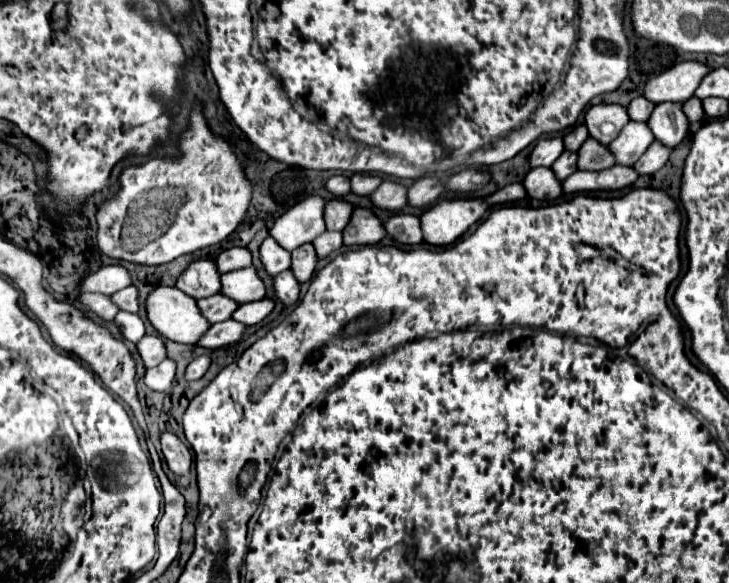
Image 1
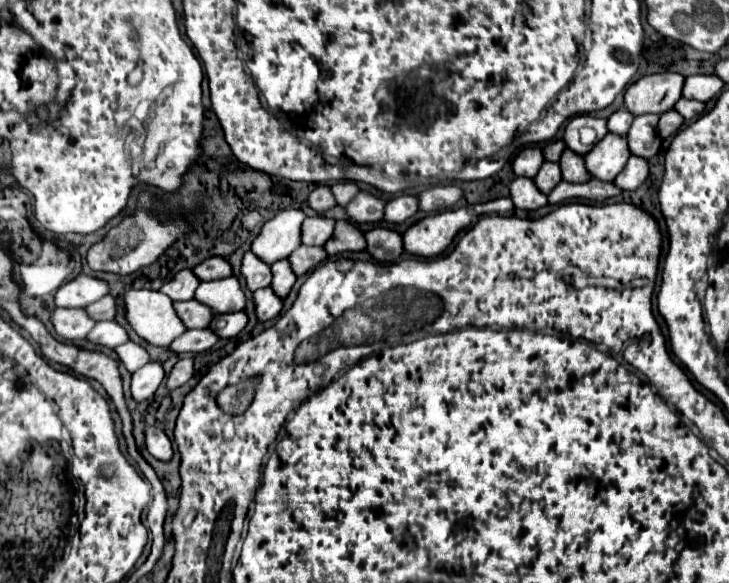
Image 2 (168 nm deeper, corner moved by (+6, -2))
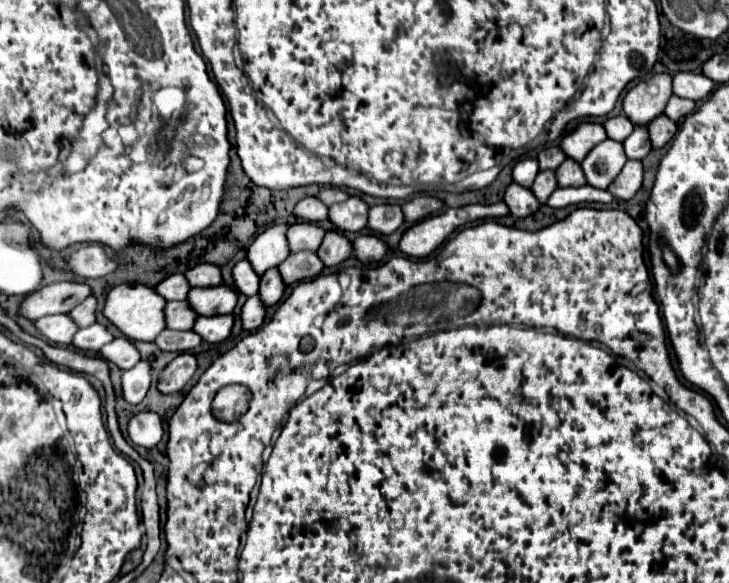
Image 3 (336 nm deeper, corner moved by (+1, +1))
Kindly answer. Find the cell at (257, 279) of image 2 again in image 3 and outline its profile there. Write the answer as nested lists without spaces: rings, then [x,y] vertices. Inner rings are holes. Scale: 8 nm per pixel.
[[[243,259],[233,267],[233,277],[235,277],[235,285],[241,293],[245,293],[247,297],[257,295],[257,287],[259,287],[261,277],[257,273],[253,273],[249,259]]]

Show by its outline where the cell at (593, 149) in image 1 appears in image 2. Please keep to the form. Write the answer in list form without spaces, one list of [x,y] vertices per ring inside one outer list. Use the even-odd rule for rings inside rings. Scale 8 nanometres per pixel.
[[[564,150],[560,158],[560,170],[562,170],[562,180],[566,182],[588,182],[590,174],[584,170],[582,156],[578,156],[572,150]]]

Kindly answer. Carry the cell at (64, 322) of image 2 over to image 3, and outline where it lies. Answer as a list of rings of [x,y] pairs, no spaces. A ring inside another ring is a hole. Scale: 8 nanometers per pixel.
[[[47,315],[35,321],[37,329],[43,333],[43,337],[57,345],[69,345],[73,341],[75,331],[79,329],[69,315]]]

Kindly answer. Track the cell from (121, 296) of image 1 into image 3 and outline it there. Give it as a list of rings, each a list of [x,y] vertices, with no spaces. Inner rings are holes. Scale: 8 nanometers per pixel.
[[[89,295],[83,303],[79,303],[69,315],[75,319],[75,323],[79,325],[79,327],[89,327],[89,325],[93,325],[95,321],[97,321],[97,297],[93,297],[93,295]]]

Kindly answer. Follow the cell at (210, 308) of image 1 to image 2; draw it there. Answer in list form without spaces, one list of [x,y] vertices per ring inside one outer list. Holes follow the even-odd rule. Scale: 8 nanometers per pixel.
[[[188,300],[188,302],[174,302],[174,310],[180,316],[182,324],[190,330],[190,328],[198,328],[198,326],[206,326],[212,320],[212,310],[208,310],[208,306],[200,306],[200,302],[196,300]]]

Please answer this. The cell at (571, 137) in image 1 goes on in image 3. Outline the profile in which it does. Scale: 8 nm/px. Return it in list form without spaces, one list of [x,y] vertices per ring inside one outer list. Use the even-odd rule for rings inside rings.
[[[551,145],[551,147],[545,147],[543,151],[539,151],[537,161],[539,161],[541,169],[557,169],[565,157],[567,155],[559,149],[559,145]]]

